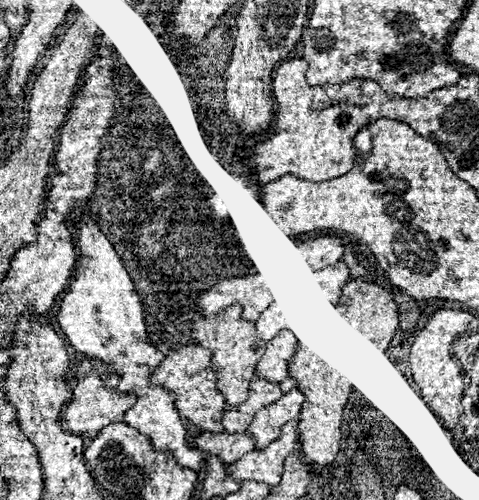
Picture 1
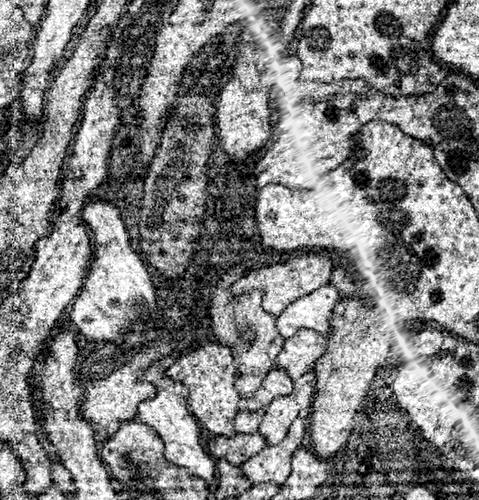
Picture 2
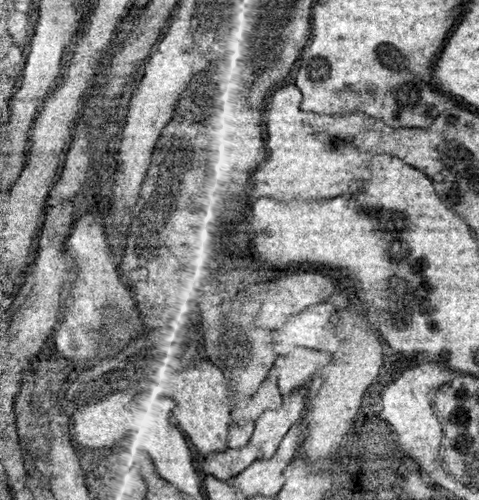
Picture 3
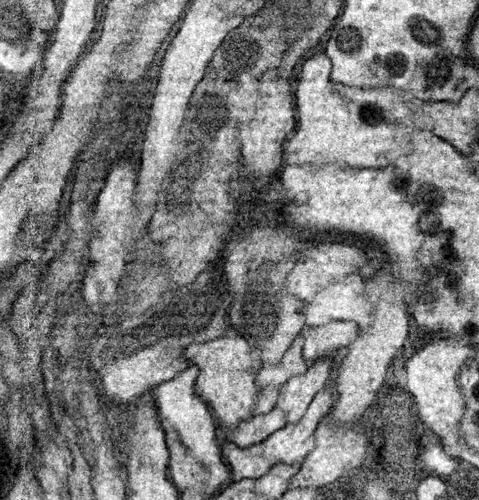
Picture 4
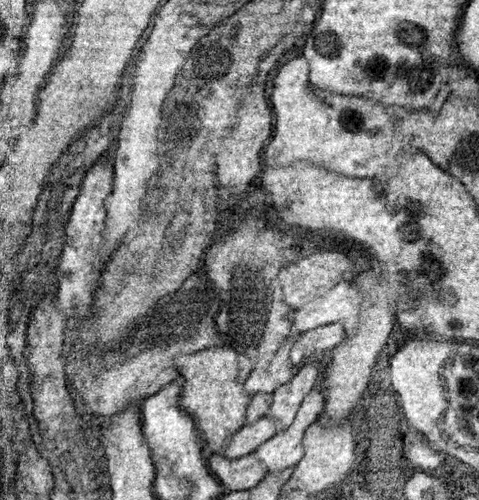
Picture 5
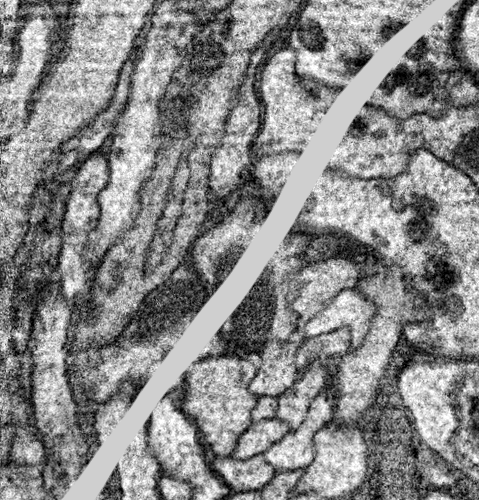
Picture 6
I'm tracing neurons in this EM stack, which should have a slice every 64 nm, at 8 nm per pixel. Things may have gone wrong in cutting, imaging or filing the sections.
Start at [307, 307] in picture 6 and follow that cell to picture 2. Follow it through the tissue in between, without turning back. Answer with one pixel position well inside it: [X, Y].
[283, 282]

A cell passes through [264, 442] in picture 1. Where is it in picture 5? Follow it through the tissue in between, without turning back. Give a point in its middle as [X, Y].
[287, 399]

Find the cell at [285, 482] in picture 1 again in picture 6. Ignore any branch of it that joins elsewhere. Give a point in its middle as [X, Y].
[341, 468]

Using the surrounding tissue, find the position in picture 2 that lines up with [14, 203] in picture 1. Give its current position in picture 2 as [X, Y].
[34, 199]

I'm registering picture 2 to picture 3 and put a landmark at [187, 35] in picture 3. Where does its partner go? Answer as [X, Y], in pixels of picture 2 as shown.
[197, 8]

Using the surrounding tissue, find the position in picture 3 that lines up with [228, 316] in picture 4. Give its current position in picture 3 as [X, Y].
[203, 347]

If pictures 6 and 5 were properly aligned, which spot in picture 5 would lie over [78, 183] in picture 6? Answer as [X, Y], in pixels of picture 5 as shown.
[85, 187]

